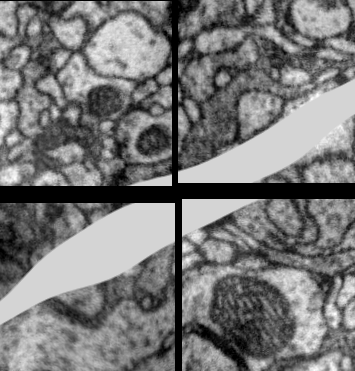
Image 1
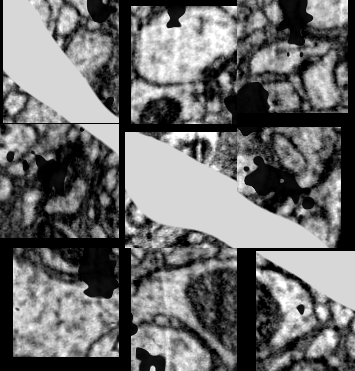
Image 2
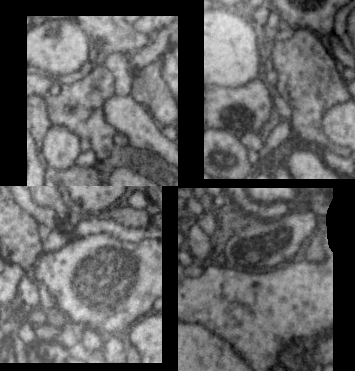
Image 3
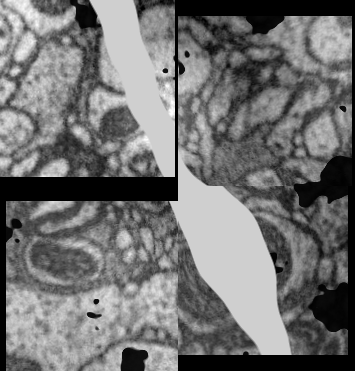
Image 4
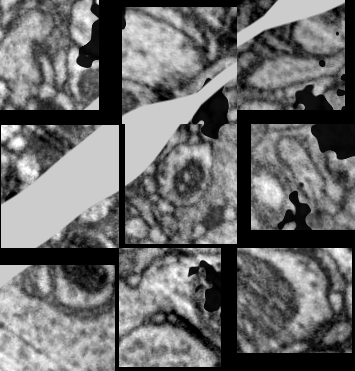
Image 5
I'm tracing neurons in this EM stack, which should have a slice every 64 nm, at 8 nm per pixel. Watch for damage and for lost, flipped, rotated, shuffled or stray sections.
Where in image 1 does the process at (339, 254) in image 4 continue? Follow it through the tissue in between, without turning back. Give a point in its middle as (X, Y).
(354, 314)

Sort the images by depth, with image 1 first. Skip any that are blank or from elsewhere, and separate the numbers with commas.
1, 5, 2, 4, 3

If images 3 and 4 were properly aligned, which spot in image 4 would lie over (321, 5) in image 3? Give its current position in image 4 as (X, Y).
(39, 11)

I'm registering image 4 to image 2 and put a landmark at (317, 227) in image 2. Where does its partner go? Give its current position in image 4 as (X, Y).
(325, 225)

